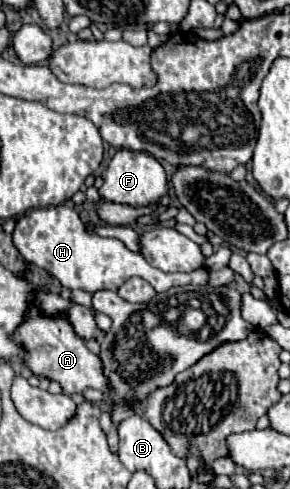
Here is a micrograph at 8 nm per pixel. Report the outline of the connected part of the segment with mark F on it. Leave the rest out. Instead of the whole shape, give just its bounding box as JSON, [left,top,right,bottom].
[98,150,168,206]

